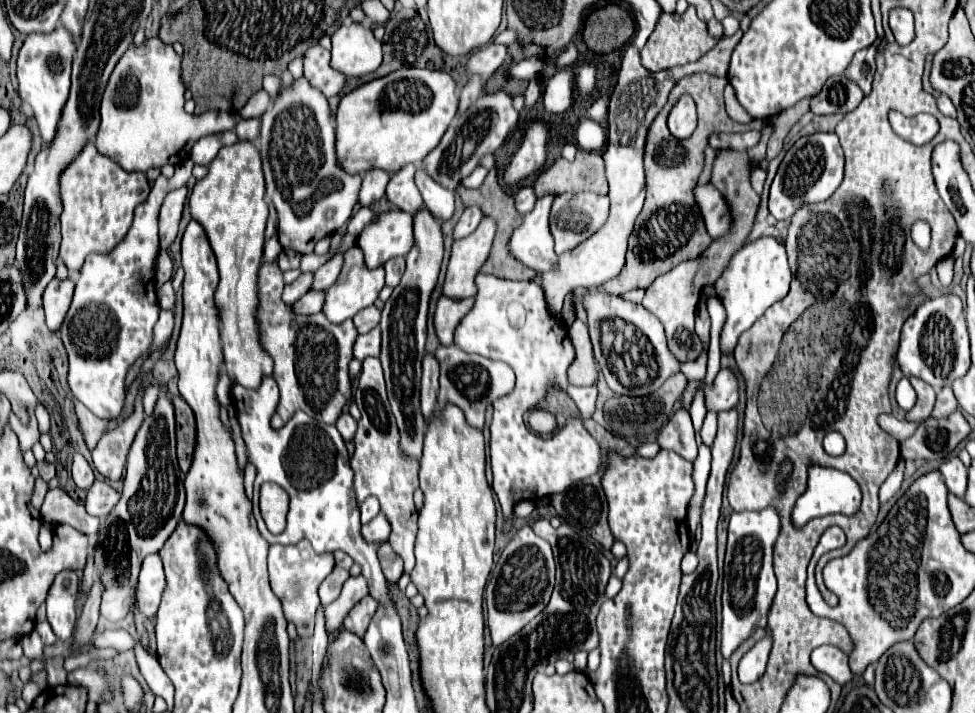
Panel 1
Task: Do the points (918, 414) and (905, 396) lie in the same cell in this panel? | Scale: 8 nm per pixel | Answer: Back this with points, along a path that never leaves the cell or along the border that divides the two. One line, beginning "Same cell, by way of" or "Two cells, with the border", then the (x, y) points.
Two cells, with the border (908, 377), (908, 380), (910, 381), (912, 388), (914, 388), (917, 394), (916, 405), (910, 411)

